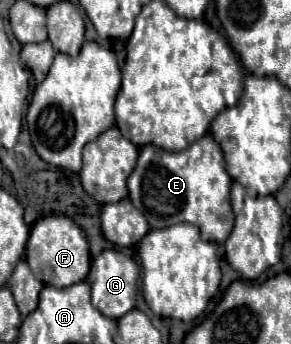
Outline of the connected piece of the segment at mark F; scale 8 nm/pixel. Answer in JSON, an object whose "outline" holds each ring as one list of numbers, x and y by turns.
{"outline":[[46,216,32,226,28,244,26,244,26,262,30,264,36,278,54,288,66,288,76,282,82,282,90,266,88,240,70,218,64,216]]}

